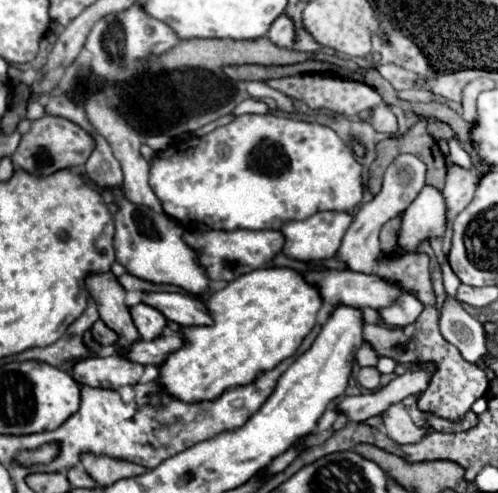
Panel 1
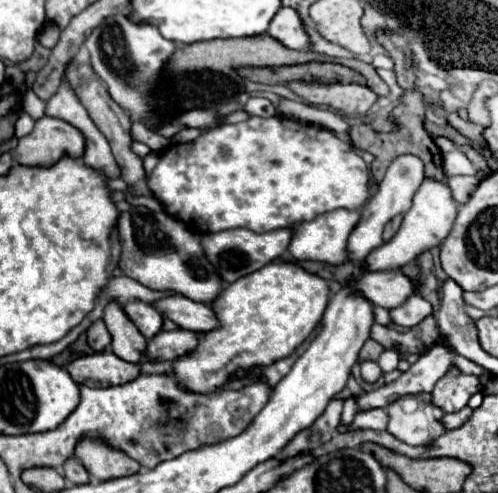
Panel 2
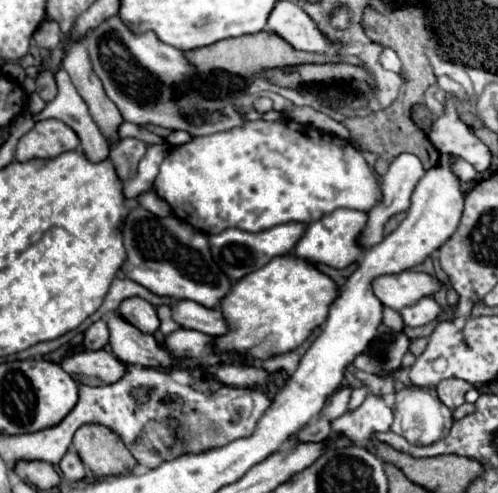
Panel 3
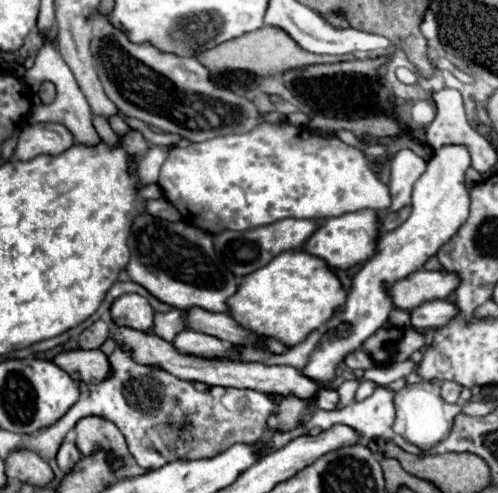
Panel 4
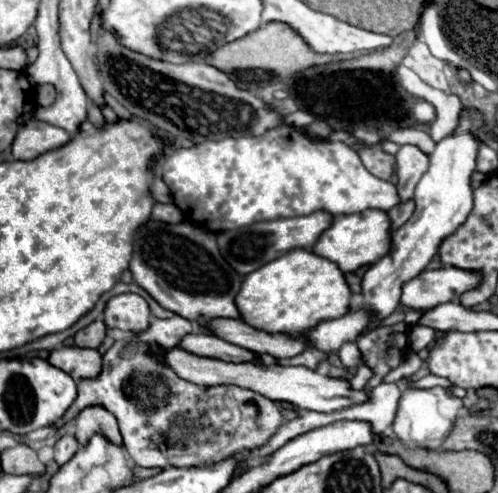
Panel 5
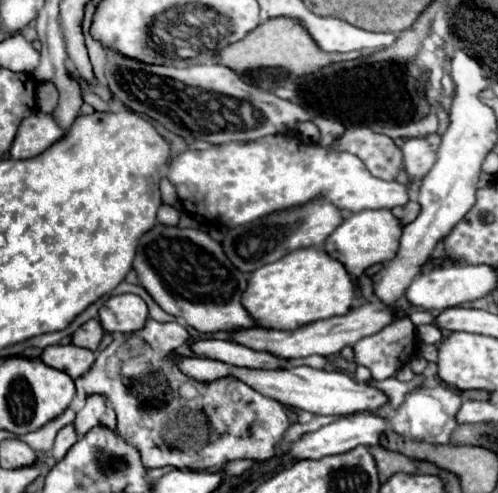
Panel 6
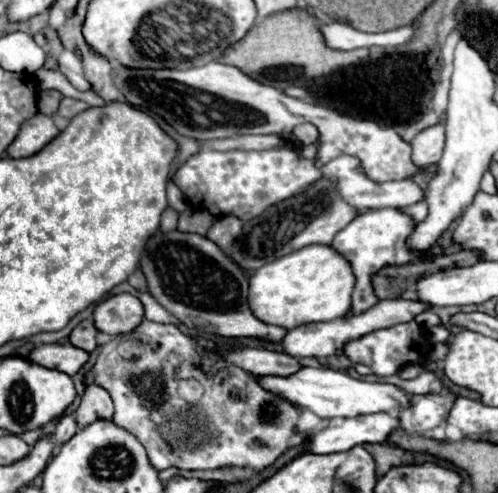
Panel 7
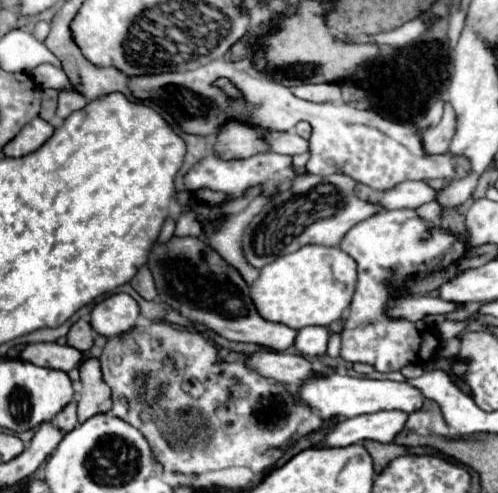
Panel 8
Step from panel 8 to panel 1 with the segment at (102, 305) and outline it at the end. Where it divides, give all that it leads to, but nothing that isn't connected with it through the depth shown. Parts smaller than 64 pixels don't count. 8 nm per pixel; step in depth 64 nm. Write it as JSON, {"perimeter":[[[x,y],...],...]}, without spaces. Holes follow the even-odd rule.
{"perimeter":[[[136,304],[130,308],[134,324],[138,328],[138,334],[142,340],[154,340],[158,336],[162,336],[164,328],[166,328],[166,316],[162,312],[158,312],[156,308],[148,306],[148,304]]]}

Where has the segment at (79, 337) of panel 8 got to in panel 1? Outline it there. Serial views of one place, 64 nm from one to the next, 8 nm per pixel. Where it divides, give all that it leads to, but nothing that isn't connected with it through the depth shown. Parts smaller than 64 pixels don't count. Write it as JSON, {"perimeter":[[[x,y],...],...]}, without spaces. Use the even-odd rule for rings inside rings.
{"perimeter":[[[98,320],[98,322],[92,326],[92,336],[94,336],[94,340],[98,340],[102,346],[108,346],[108,344],[116,344],[116,342],[118,342],[116,332],[110,330],[102,320]]]}

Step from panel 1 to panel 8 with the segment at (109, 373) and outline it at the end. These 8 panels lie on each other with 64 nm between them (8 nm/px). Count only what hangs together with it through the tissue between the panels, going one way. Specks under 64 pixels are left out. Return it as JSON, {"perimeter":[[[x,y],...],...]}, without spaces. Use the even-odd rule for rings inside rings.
{"perimeter":[[[40,342],[40,344],[30,344],[20,354],[20,358],[26,362],[32,362],[36,366],[70,372],[72,368],[76,368],[82,362],[84,354],[72,346],[60,346],[56,342]]]}

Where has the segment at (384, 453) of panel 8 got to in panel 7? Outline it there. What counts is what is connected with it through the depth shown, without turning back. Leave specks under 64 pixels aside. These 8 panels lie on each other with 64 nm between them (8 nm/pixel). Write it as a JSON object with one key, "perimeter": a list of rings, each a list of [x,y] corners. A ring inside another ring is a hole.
{"perimeter":[[[366,444],[364,448],[372,454],[372,458],[376,462],[376,474],[378,476],[384,476],[394,466],[414,464],[412,454],[402,450],[402,448],[394,448],[394,446],[388,446],[388,444]]]}

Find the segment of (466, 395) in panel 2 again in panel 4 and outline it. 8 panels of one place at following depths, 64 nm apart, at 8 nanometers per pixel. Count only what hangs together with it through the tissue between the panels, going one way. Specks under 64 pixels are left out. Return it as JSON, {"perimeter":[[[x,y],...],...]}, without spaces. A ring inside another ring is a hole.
{"perimeter":[[[442,382],[440,390],[442,390],[442,398],[446,402],[450,402],[450,404],[460,402],[460,390],[462,390],[460,384],[456,384],[456,382]]]}

